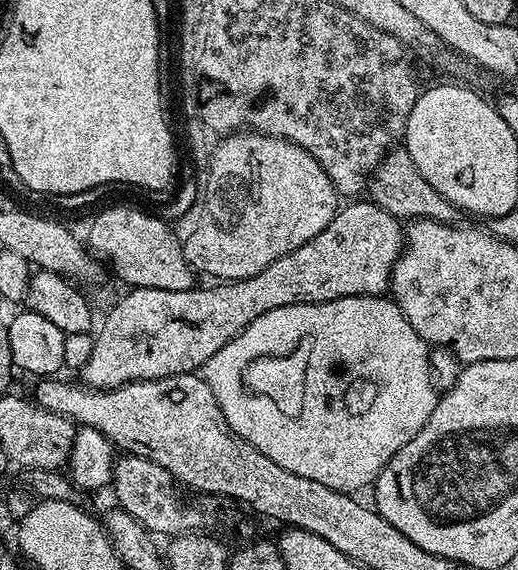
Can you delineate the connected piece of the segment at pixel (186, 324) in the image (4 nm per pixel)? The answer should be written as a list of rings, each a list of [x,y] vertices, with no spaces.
[[[363,200],[348,201],[336,213],[334,220],[321,232],[317,232],[317,236],[313,236],[313,240],[289,252],[289,256],[273,260],[269,268],[252,278],[240,282],[207,284],[211,286],[200,285],[189,290],[140,286],[128,289],[128,294],[103,318],[103,327],[95,338],[93,356],[89,356],[81,371],[82,385],[90,386],[92,390],[116,390],[126,382],[193,374],[202,371],[203,365],[217,352],[221,352],[221,348],[225,348],[229,340],[233,340],[249,324],[253,324],[257,316],[265,316],[265,312],[273,312],[289,304],[332,302],[358,294],[386,295],[391,285],[391,269],[395,267],[395,262],[403,251],[405,230],[400,219],[385,212],[385,208],[381,208],[376,202],[359,201]]]

